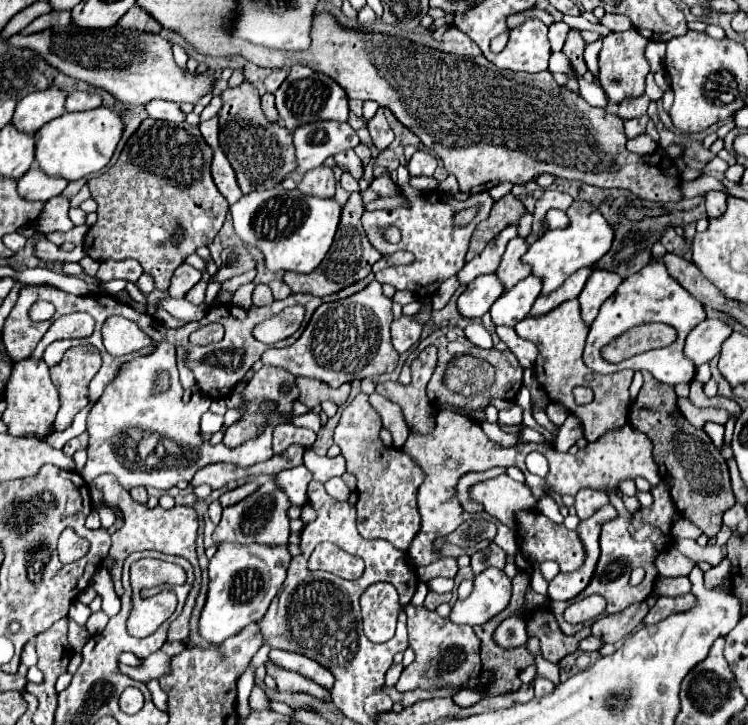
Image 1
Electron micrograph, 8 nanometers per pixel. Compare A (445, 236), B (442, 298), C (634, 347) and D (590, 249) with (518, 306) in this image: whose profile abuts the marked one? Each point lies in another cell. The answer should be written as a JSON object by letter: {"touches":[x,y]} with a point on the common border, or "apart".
{"A":"apart","B":"apart","C":"apart","D":{"touches":[538,279]}}

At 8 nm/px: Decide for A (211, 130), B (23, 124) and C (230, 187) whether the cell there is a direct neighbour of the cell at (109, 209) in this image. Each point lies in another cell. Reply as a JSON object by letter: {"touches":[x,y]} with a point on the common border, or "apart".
{"A":{"touches":[204,138]},"B":"apart","C":{"touches":[214,182]}}

